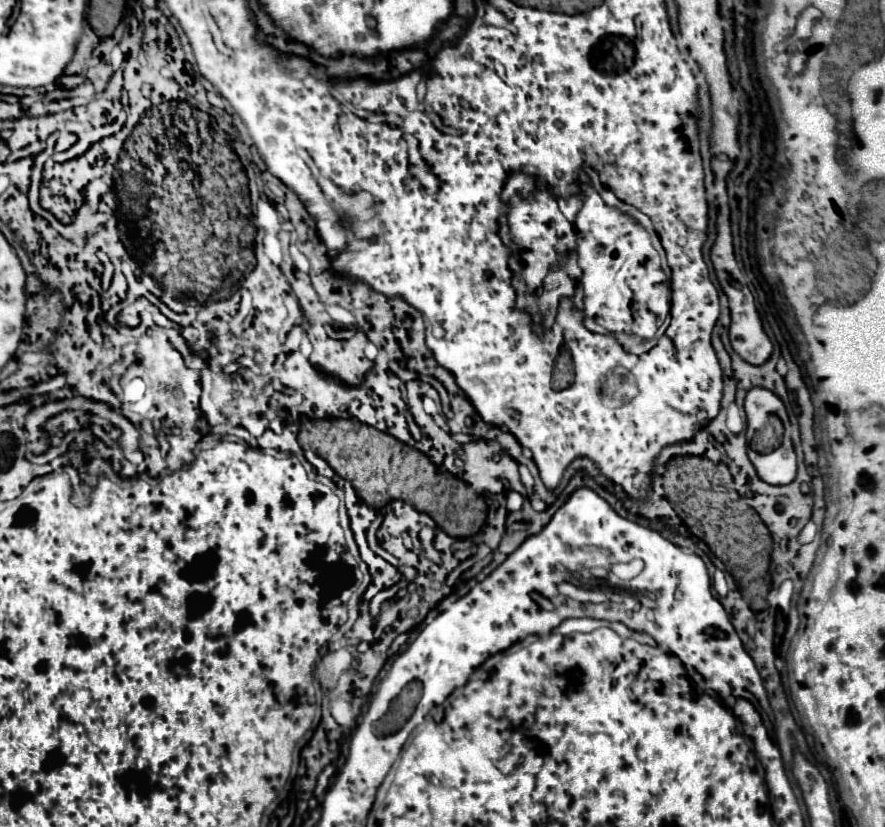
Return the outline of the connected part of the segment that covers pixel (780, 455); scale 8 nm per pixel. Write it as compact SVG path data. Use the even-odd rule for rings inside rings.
M784 444L770 454L758 454L749 447L748 456L750 456L750 462L754 464L760 480L764 480L766 484L780 486L780 484L788 484L796 478L797 456L790 444ZM782 448L790 448L790 450L782 450Z

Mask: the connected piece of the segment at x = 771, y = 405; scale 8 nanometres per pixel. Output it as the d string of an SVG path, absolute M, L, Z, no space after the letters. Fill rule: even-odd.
M752 388L746 396L744 408L746 408L746 416L748 416L748 438L754 436L756 428L760 426L762 420L768 418L768 414L776 414L776 416L780 416L780 420L788 420L780 398L776 398L776 394L772 394L770 390L764 390L764 388Z

